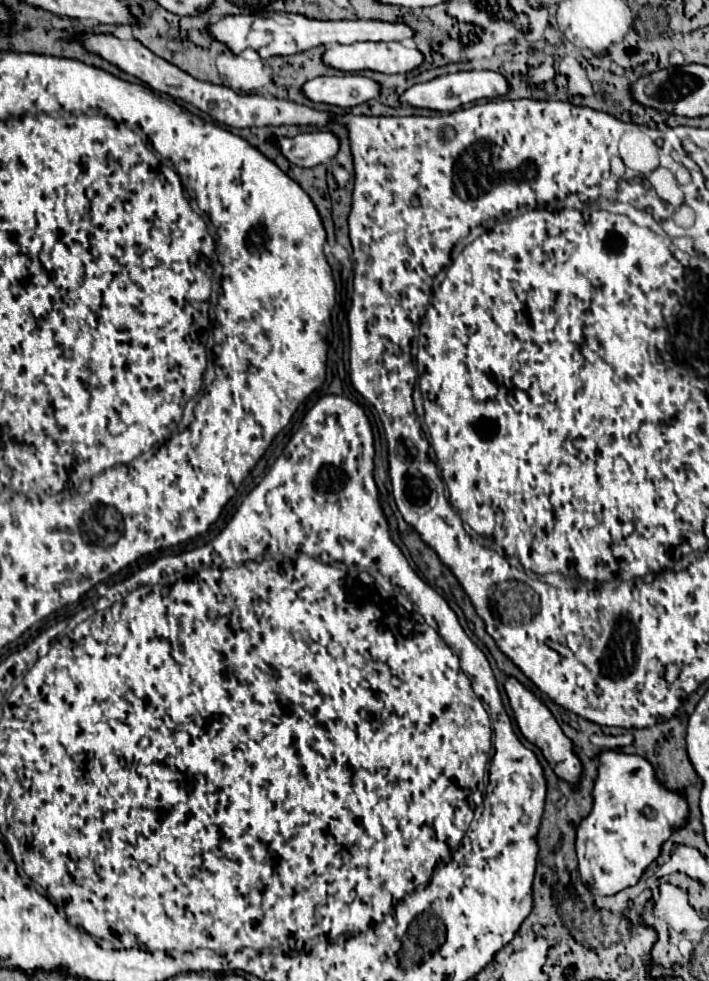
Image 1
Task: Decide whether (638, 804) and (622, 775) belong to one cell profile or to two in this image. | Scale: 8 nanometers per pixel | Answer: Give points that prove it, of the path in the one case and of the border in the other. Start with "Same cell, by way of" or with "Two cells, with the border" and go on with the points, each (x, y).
Same cell, by way of (629, 790)

